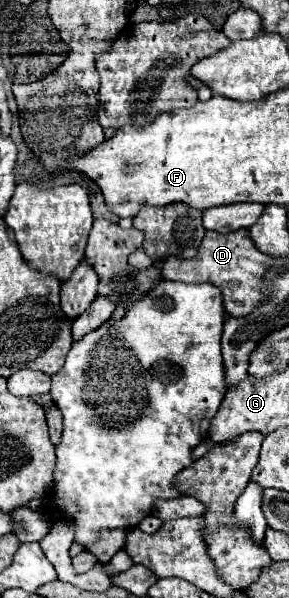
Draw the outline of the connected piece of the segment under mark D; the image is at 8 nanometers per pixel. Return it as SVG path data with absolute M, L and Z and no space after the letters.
M235 230L229 234L207 232L195 258L171 256L161 266L161 278L177 282L211 282L221 290L223 306L229 316L245 316L265 300L263 276L273 266L273 258L261 254L249 238L249 230Z

